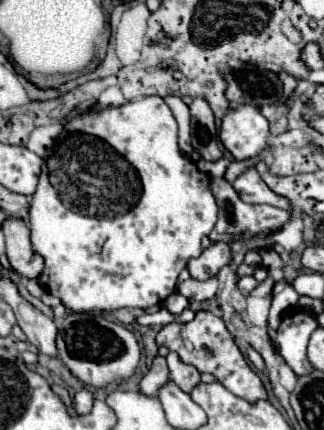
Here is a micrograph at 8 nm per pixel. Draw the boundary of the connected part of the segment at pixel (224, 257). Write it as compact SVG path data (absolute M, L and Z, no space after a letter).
M211 243L197 259L189 259L187 271L191 273L193 279L205 281L211 279L219 273L221 267L231 263L231 251L227 243Z

